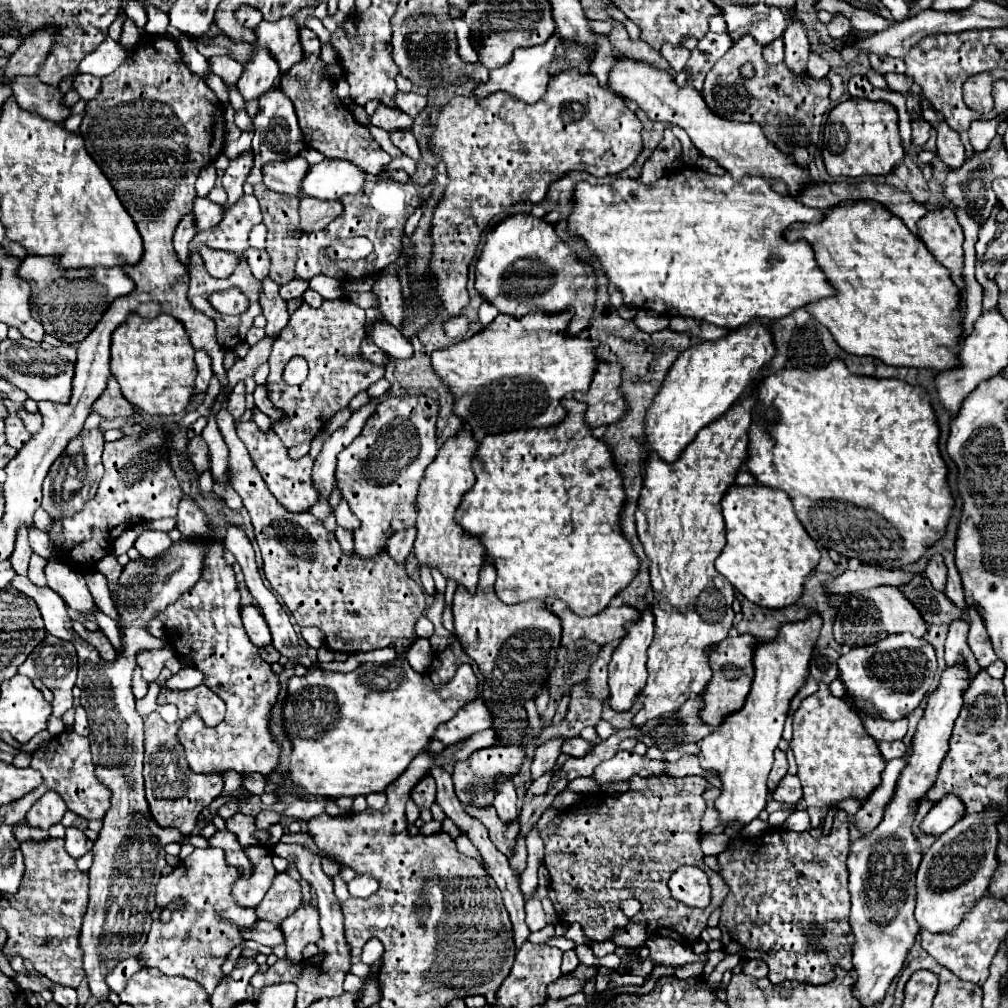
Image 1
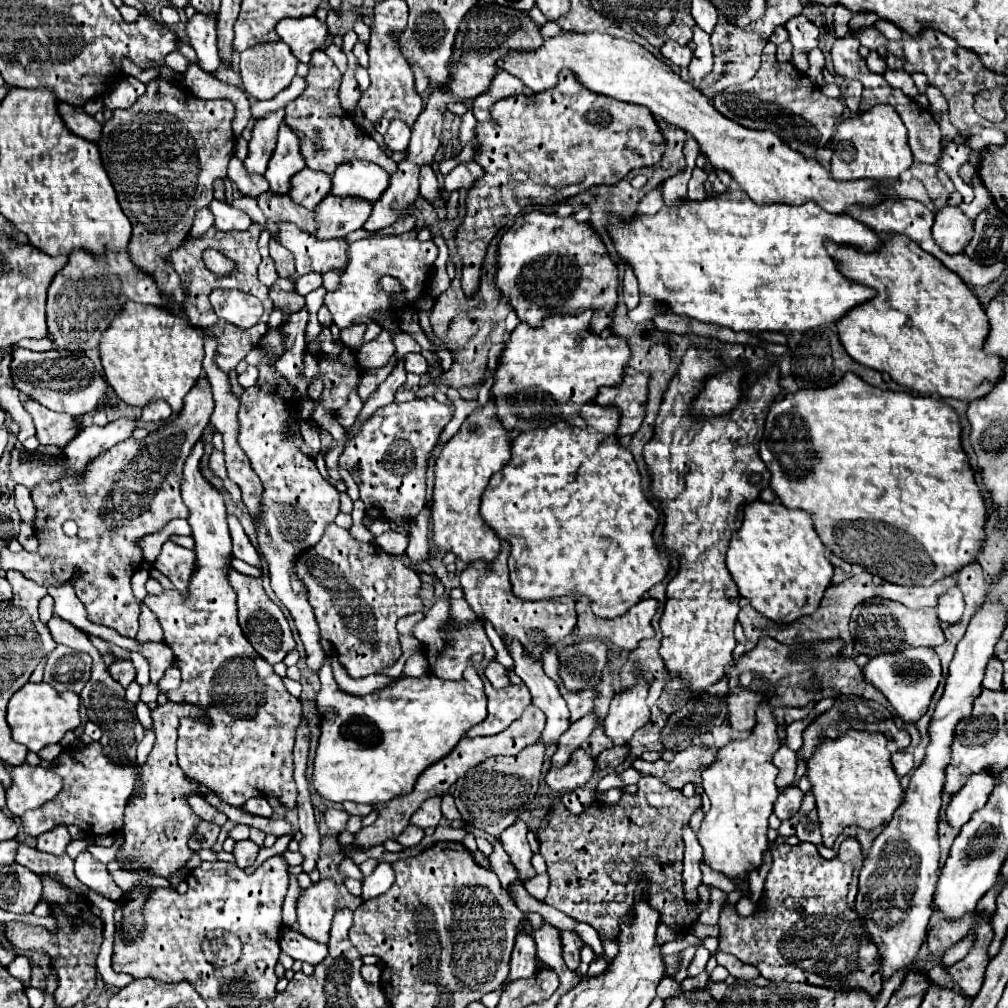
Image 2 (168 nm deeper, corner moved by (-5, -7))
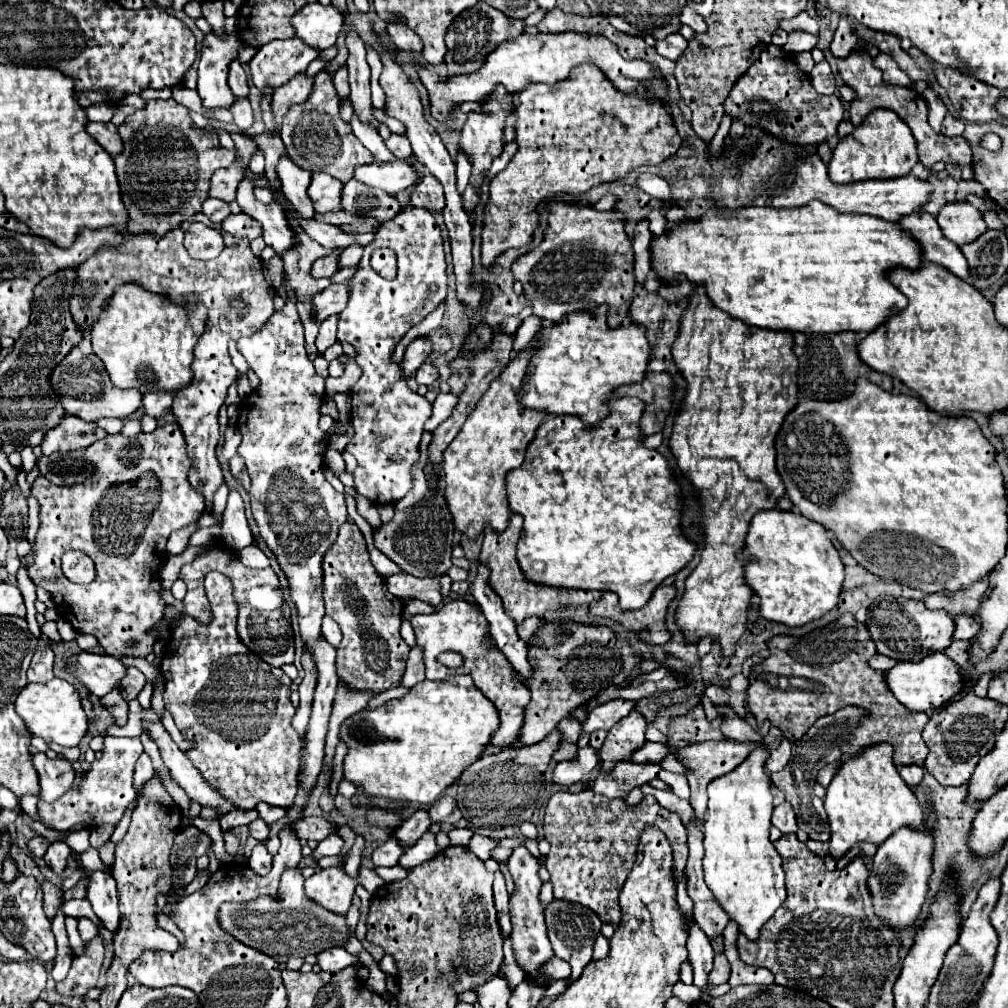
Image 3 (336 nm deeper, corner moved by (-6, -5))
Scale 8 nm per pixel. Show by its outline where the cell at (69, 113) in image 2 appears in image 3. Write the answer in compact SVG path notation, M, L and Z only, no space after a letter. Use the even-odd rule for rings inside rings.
M87 122L87 132L111 154L119 154L123 150L123 142L121 136L117 132L117 128L111 122Z

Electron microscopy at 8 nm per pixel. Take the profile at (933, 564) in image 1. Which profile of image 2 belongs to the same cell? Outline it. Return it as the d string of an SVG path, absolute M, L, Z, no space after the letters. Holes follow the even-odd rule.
M950 588L950 592L940 598L936 610L938 610L938 618L942 622L946 622L946 624L958 624L962 620L962 614L964 614L962 592L958 588Z

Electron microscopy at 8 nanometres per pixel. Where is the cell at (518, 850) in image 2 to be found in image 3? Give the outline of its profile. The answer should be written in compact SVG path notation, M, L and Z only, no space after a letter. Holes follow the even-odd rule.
M515 846L513 848L513 854L509 856L507 860L507 868L515 880L515 892L511 896L511 902L509 902L509 908L511 908L511 922L513 922L513 932L511 932L511 938L513 938L513 952L515 952L515 958L519 962L519 966L527 972L527 978L533 980L535 984L543 984L547 986L547 978L539 976L539 966L549 960L553 956L553 950L551 950L551 944L549 944L549 938L547 938L547 926L545 926L545 916L543 916L543 908L539 904L539 888L541 888L541 878L539 878L539 860L523 846Z

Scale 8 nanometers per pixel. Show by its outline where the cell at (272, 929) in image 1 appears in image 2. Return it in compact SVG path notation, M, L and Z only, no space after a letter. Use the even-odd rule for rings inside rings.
M286 930L284 936L282 936L280 946L282 946L282 952L292 956L294 960L308 962L312 966L320 964L328 956L328 946L326 944L312 942L310 938L298 934L296 930Z

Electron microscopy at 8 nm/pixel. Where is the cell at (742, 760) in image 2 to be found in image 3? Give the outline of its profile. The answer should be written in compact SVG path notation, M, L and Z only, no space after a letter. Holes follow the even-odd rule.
M759 746L727 776L711 780L707 786L709 808L703 822L705 882L713 890L719 906L739 924L739 930L749 940L759 936L761 926L785 902L785 874L781 868L781 856L769 840L773 794L771 776L765 772L767 758L769 748Z

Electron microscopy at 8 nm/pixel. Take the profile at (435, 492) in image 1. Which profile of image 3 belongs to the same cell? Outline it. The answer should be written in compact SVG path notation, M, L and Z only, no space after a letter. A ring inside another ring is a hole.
M531 346L519 352L491 382L475 410L467 416L461 432L443 452L443 494L447 508L453 516L455 528L463 530L469 540L475 540L487 526L495 528L495 532L503 532L503 528L507 528L511 512L507 508L505 474L523 462L525 448L545 418L545 412L525 410L517 402L517 392L521 388L527 362L533 354L529 348Z

